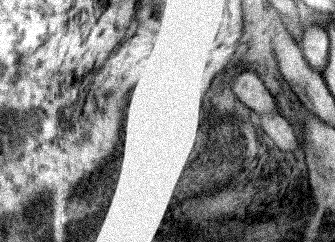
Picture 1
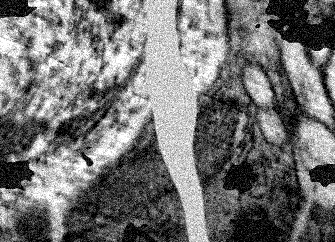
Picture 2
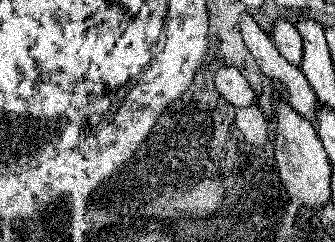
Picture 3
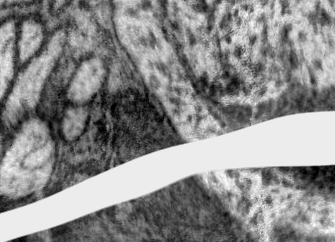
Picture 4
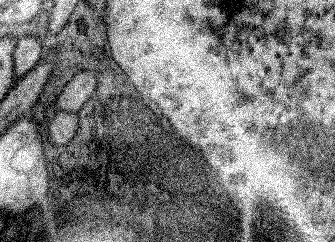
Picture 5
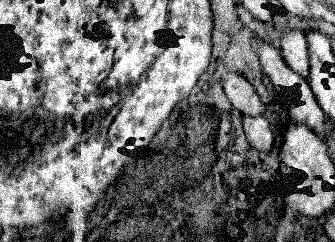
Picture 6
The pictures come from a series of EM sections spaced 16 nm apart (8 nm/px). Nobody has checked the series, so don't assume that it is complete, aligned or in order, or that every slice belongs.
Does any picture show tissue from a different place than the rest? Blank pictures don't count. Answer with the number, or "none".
none

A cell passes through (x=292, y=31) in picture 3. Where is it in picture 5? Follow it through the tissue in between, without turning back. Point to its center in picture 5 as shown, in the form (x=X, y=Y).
(x=27, y=49)

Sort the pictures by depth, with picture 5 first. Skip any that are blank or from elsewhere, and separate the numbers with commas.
5, 4, 6, 2, 1, 3

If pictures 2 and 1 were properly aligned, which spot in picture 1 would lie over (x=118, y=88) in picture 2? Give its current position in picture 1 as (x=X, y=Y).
(x=95, y=72)

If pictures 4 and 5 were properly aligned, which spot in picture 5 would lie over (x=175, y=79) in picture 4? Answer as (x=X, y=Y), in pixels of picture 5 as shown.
(x=174, y=77)

